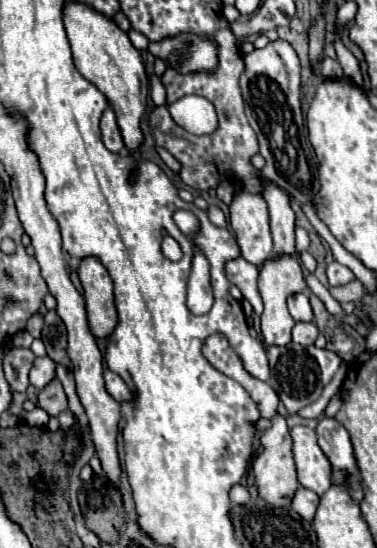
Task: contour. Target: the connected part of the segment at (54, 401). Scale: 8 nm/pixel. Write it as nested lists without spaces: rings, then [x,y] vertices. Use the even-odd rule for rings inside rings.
[[[55,377],[47,387],[43,387],[39,391],[39,403],[41,409],[45,409],[49,413],[49,417],[57,417],[59,413],[67,411],[67,395],[63,391],[61,381]]]

